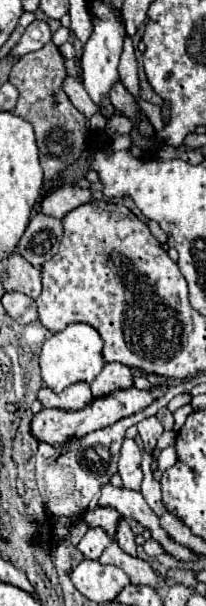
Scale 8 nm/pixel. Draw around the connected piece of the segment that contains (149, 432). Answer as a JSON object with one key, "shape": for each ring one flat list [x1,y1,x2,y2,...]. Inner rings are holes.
{"shape":[[150,416,150,418,144,418,142,422,138,422,138,424,136,424,136,428,138,428,140,438,144,440,146,450,148,450,148,452,152,452,152,450,154,450,154,446,156,446,156,440,158,440,158,438,160,438,160,434,164,432,164,428,162,428,160,420,158,420,156,416]]}

